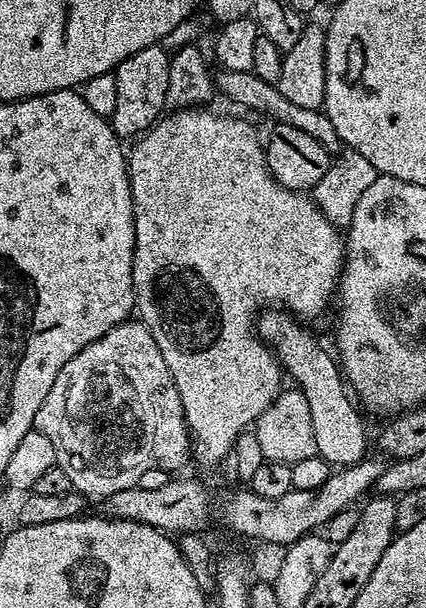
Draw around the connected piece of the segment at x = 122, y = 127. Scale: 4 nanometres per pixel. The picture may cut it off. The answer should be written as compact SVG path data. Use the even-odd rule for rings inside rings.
M158 44L143 48L143 52L135 52L135 56L127 56L116 68L118 95L115 110L111 117L111 125L117 137L122 140L133 140L153 127L153 123L162 117L166 109L167 72L171 54L164 45Z

